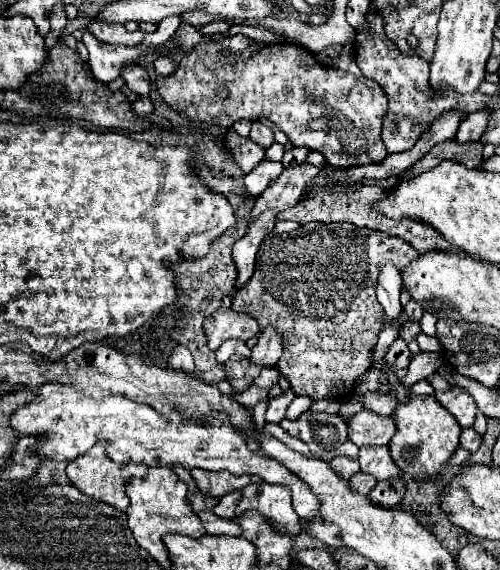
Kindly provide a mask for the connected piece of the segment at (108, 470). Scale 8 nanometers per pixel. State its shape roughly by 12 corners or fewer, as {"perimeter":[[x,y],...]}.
{"perimeter":[[107,442],[67,464],[83,494],[125,512],[127,480],[145,464],[117,464]]}

